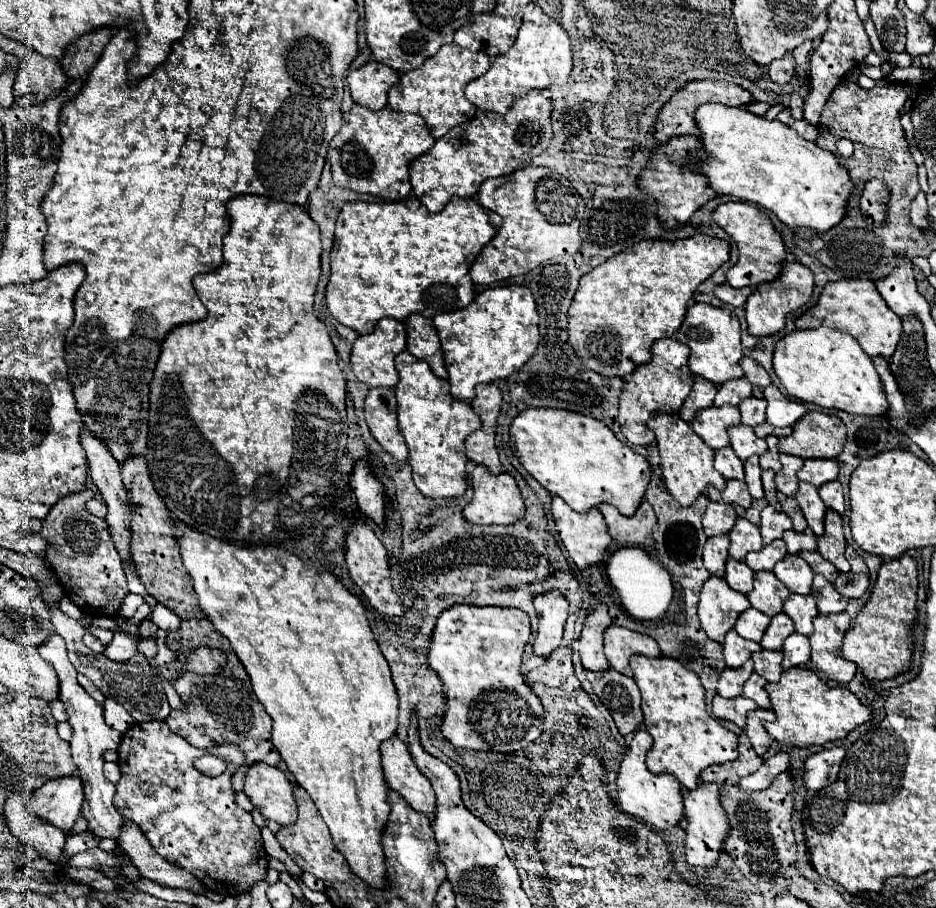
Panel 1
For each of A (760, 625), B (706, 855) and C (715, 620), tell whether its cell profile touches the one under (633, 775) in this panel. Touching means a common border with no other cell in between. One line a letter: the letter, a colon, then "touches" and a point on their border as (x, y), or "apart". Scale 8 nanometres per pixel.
A: apart
B: touches (683, 805)
C: apart

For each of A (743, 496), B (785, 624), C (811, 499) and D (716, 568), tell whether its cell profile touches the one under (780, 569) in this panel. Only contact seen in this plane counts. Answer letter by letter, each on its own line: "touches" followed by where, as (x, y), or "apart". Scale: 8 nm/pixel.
A: apart
B: apart
C: apart
D: apart

